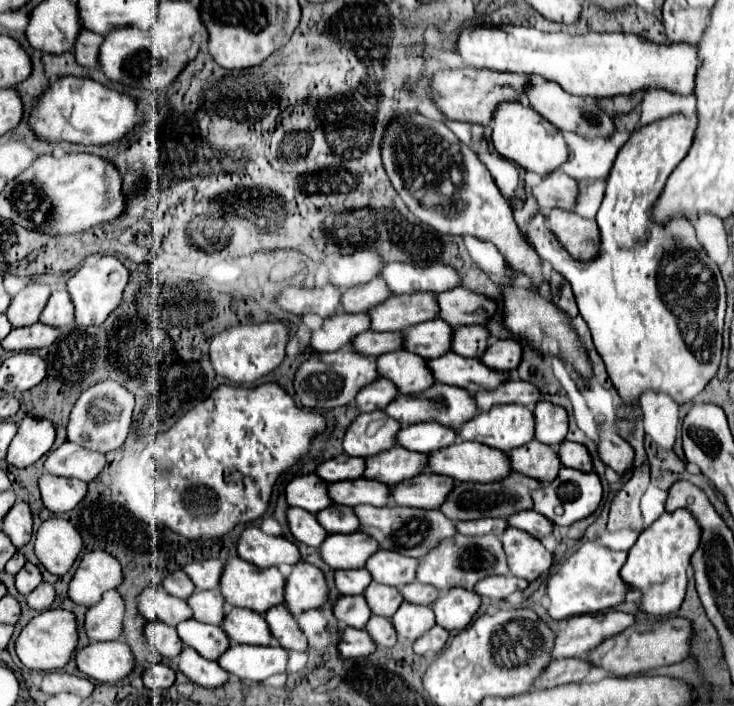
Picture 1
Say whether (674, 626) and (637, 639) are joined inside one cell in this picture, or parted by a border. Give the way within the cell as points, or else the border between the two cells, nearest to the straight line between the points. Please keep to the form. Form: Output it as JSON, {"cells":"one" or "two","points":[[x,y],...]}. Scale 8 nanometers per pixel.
{"cells":"one","points":[[660,638]]}

